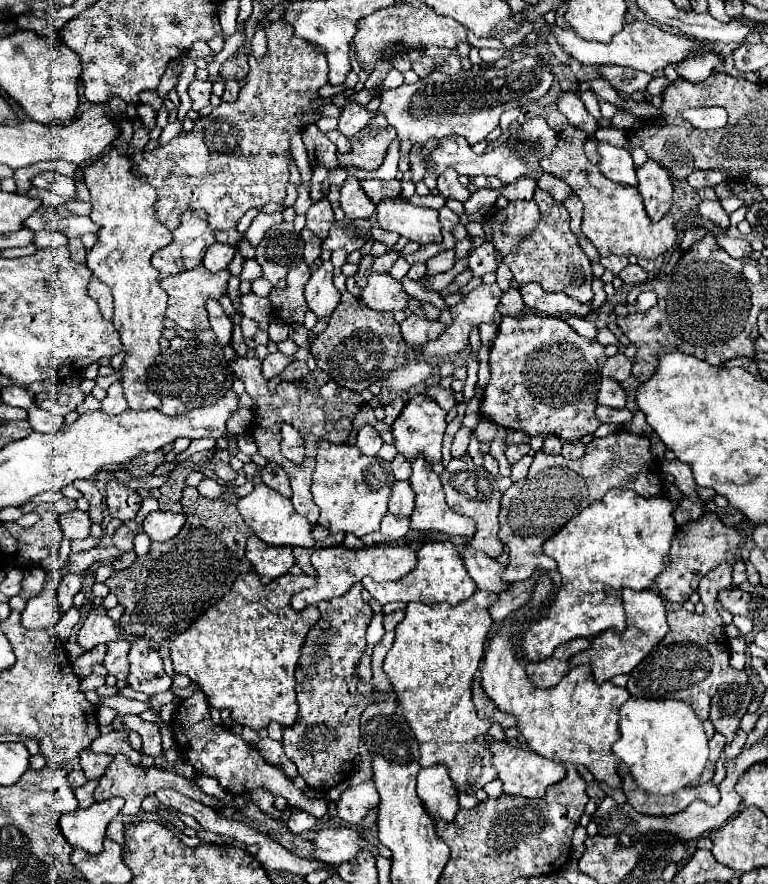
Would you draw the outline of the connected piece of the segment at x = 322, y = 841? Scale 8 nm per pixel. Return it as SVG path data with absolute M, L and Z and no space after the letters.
M370 810L370 814L366 814L364 822L358 826L337 826L324 827L322 830L314 832L314 856L326 864L338 866L342 862L348 862L352 858L356 858L356 854L360 852L360 838L362 838L362 830L368 830L372 826L376 826L376 816L378 810Z

